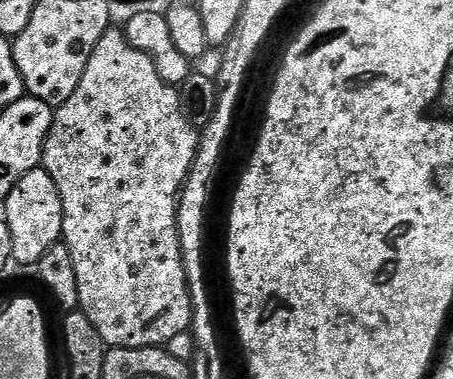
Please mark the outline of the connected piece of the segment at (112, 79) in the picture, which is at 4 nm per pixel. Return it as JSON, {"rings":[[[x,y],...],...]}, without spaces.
{"rings":[[[110,30],[99,38],[99,46],[95,46],[95,54],[91,54],[91,62],[87,62],[87,70],[83,70],[83,78],[60,108],[53,114],[53,125],[45,139],[45,149],[41,162],[47,174],[59,186],[59,198],[63,202],[63,243],[71,250],[71,262],[75,262],[75,278],[79,278],[80,311],[91,318],[95,330],[103,338],[109,348],[119,346],[165,346],[175,334],[190,331],[193,323],[193,299],[189,293],[189,279],[185,273],[185,263],[181,257],[181,243],[177,229],[177,202],[181,198],[181,187],[189,177],[193,159],[199,143],[198,129],[183,114],[180,91],[174,85],[161,80],[159,70],[155,70],[155,62],[143,54],[143,50],[135,50],[131,42],[127,42],[124,31]]]}

